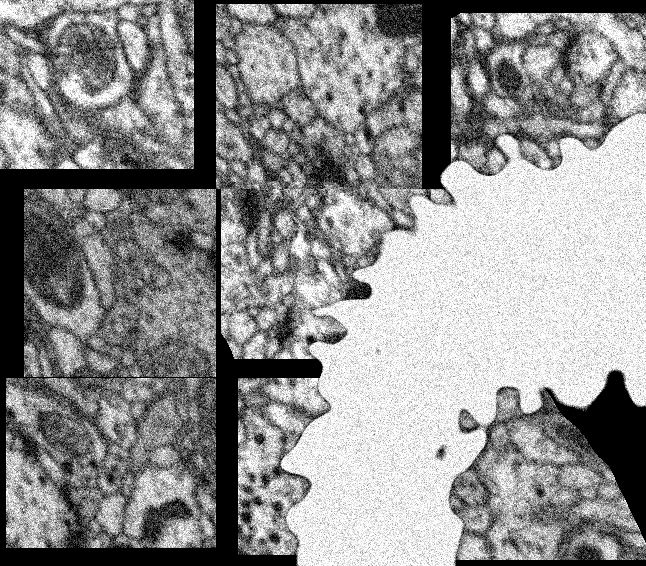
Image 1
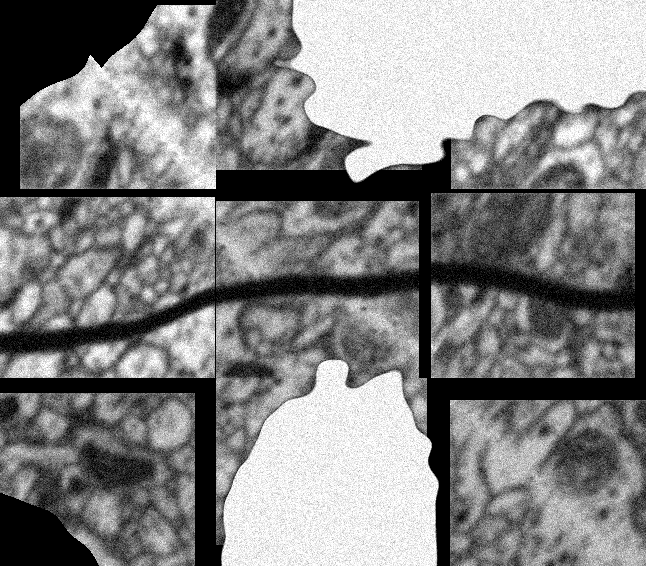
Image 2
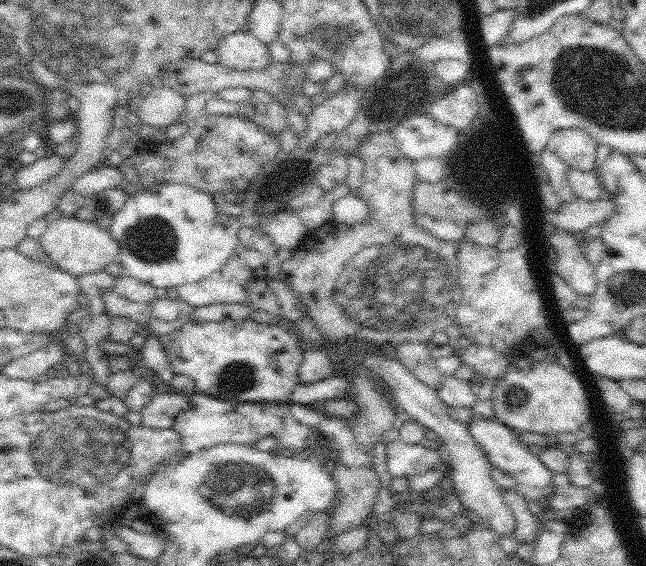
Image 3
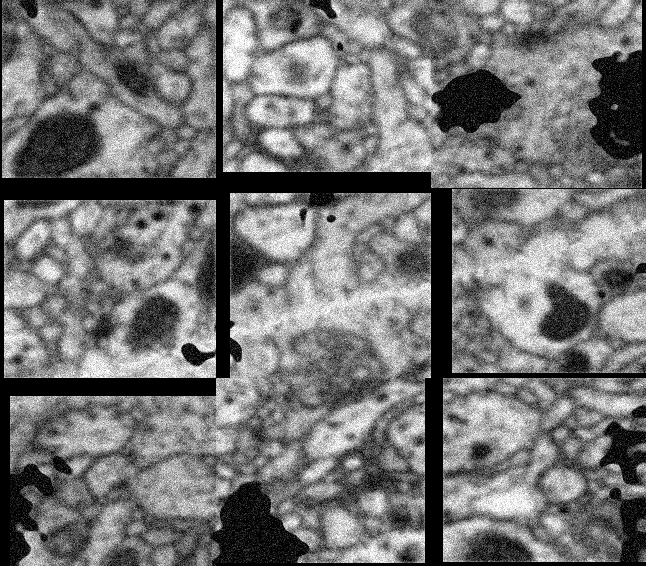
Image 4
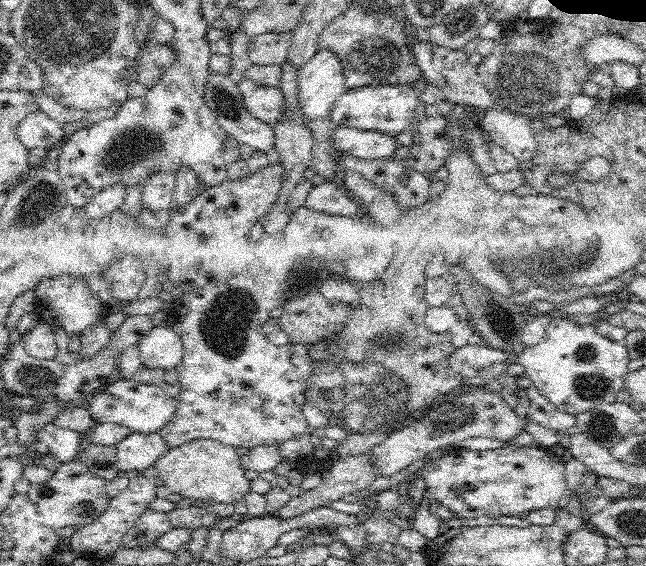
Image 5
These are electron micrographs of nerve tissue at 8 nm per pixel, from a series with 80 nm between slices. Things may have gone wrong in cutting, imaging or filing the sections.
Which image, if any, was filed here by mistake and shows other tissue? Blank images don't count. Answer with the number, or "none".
none

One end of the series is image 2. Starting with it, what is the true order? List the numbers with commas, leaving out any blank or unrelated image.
2, 1, 5, 4, 3

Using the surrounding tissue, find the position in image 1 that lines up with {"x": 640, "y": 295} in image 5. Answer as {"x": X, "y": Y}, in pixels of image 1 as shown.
{"x": 60, "y": 360}

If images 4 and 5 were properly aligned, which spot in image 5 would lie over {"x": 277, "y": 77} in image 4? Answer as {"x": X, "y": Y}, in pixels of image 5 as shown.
{"x": 357, "y": 112}

